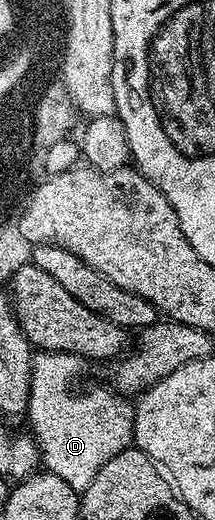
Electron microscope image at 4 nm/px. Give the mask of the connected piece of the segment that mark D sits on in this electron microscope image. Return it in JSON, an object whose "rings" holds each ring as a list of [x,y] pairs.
{"rings":[[[48,351],[46,353],[36,354],[31,361],[31,388],[29,389],[29,405],[25,412],[26,418],[31,418],[31,428],[29,428],[29,431],[37,446],[39,446],[42,466],[49,473],[61,477],[61,481],[65,481],[65,485],[69,485],[73,490],[80,493],[85,489],[89,489],[89,481],[93,481],[93,477],[97,477],[97,473],[101,473],[101,465],[113,461],[113,457],[117,457],[117,453],[121,453],[132,446],[135,437],[135,408],[132,400],[124,397],[120,392],[107,385],[104,385],[104,387],[91,387],[88,391],[78,391],[75,388],[75,382],[78,381],[83,367],[85,367],[84,360],[80,359],[78,355],[66,355],[60,351]]]}

